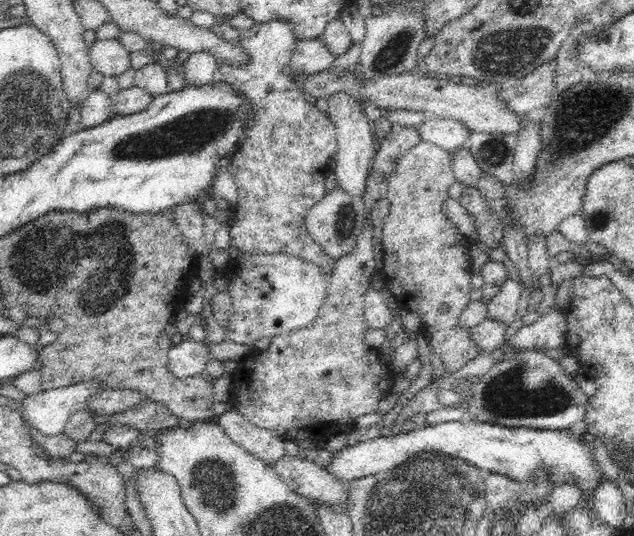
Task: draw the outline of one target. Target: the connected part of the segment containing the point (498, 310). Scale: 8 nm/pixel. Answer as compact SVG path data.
M506 278L499 285L499 293L490 297L486 305L486 317L496 319L500 323L510 325L511 322L519 315L522 310L518 306L520 292L522 290L520 283Z

